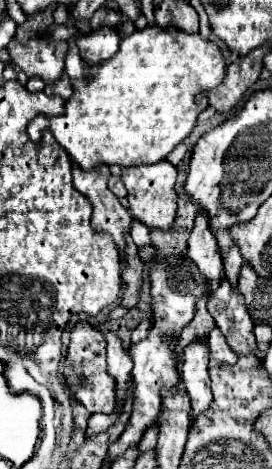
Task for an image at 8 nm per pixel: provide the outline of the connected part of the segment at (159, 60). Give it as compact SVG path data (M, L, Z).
M146 26L136 30L120 42L118 52L100 66L86 66L80 58L75 38L68 38L68 58L66 72L72 80L74 94L66 100L66 112L56 118L34 118L28 126L28 136L32 142L42 138L44 130L50 130L56 142L70 154L70 158L82 170L94 170L98 164L118 164L118 166L138 166L154 164L164 160L176 144L180 144L194 128L198 114L206 108L196 102L200 94L216 88L226 70L224 56L220 48L200 34L186 34L174 26Z

